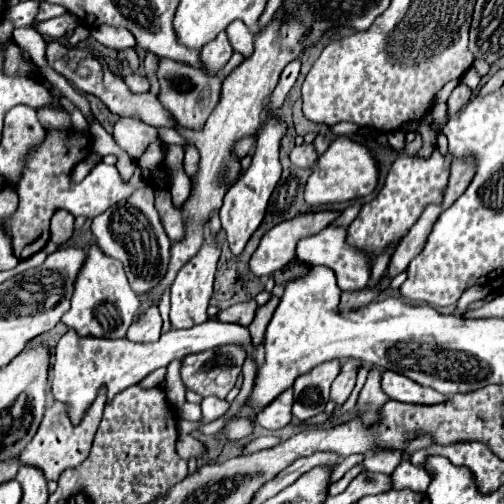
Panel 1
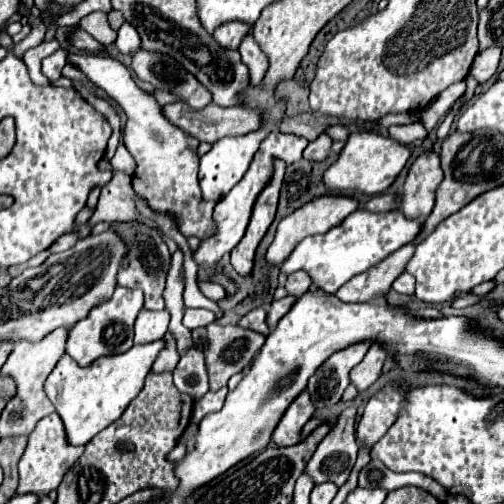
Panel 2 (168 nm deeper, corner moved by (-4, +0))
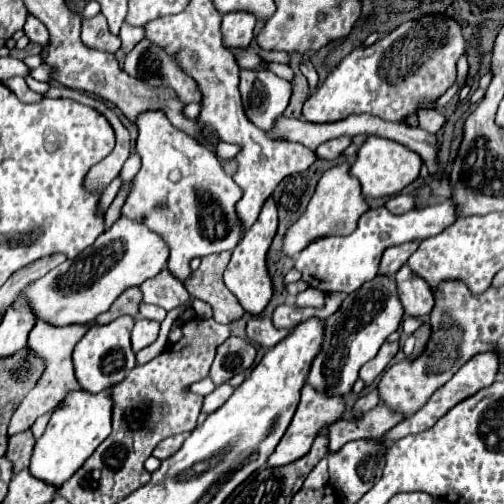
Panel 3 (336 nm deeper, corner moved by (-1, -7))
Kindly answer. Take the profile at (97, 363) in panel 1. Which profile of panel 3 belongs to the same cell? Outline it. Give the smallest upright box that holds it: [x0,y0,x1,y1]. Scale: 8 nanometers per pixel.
[31,387,113,487]

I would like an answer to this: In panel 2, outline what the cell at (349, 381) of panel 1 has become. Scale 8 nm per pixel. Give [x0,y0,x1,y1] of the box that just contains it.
[350,342,386,390]

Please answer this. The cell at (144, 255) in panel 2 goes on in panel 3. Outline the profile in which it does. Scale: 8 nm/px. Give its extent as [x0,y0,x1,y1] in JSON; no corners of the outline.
[137,301,167,321]

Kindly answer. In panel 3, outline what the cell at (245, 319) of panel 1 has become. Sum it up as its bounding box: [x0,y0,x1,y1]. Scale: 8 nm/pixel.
[247,317,289,347]

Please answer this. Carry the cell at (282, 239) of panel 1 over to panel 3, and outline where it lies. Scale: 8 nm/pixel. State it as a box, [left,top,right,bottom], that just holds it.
[281,163,369,257]

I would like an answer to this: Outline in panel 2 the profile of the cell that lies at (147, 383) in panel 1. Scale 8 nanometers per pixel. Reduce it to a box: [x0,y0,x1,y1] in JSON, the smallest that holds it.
[152,330,180,372]

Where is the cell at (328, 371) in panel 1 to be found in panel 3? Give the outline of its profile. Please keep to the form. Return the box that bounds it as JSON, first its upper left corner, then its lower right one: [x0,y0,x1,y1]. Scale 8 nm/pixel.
[307,275,405,397]

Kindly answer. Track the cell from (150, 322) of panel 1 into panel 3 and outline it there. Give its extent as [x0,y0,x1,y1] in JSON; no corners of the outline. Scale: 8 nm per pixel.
[131,319,159,353]

